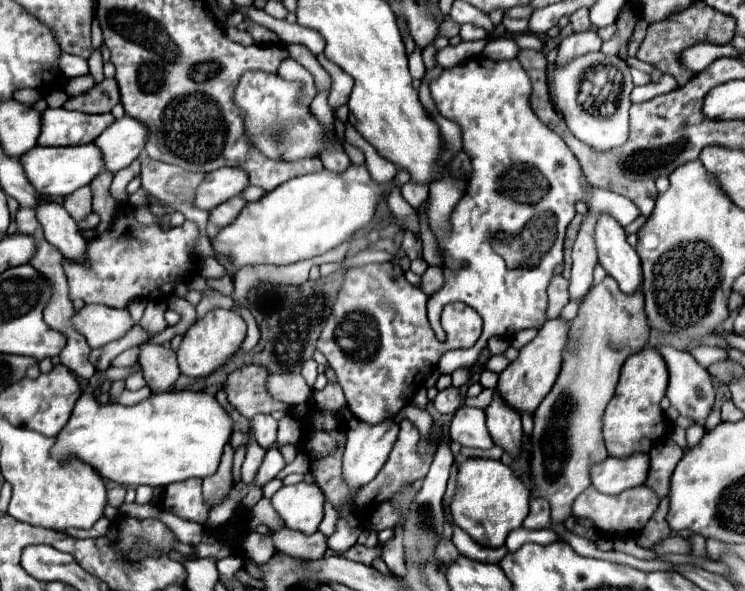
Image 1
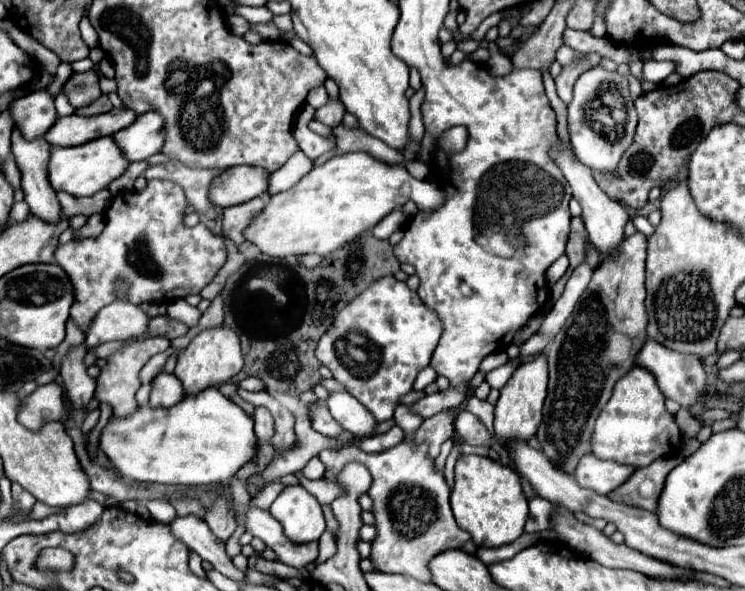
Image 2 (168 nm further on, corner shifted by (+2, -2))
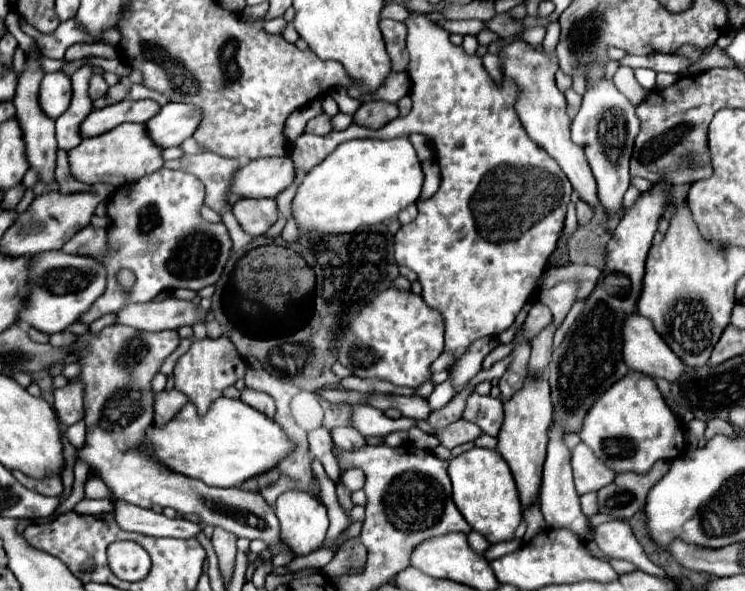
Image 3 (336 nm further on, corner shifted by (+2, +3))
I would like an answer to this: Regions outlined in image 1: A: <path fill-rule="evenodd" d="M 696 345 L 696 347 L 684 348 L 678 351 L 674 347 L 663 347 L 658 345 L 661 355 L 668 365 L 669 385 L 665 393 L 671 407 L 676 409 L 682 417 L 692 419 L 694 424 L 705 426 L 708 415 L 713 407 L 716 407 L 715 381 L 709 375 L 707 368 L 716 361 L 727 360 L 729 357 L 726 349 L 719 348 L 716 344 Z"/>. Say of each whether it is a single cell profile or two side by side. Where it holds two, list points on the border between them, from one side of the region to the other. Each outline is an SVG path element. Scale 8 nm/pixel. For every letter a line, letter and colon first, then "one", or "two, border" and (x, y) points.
A: two, border (687, 348), (688, 353), (701, 366), (706, 368)

